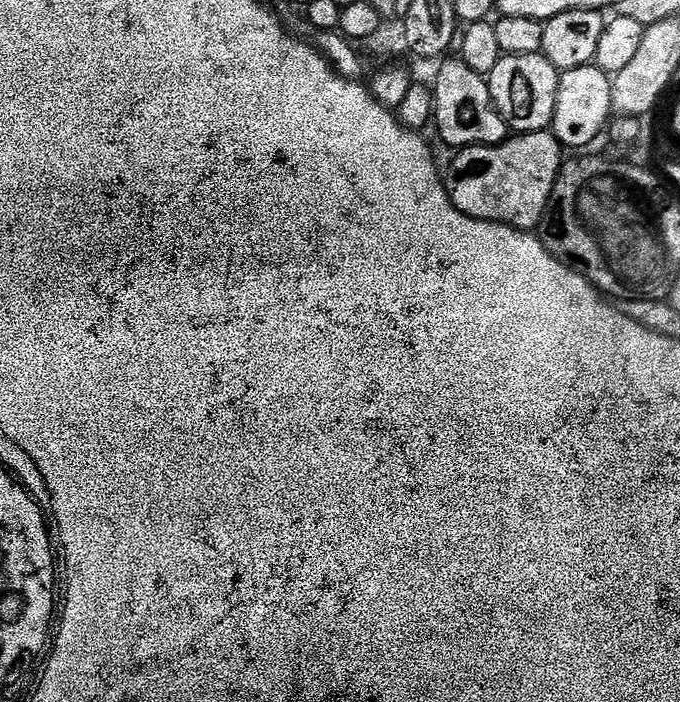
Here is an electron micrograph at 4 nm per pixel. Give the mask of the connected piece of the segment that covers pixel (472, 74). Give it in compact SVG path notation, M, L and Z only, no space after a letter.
M454 56L439 63L439 70L433 89L433 123L441 140L452 150L474 145L501 144L510 134L508 124L493 106L487 79L469 68L465 62Z

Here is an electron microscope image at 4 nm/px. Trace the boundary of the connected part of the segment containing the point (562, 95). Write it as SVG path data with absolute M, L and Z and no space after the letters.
M595 63L591 64L583 64L582 66L578 66L577 68L569 68L567 70L560 72L560 85L558 86L558 102L556 103L556 113L554 114L554 118L552 119L552 123L550 125L550 131L553 136L556 137L557 140L560 141L561 145L565 149L568 148L580 148L576 150L584 150L587 144L592 144L595 142L599 136L602 136L602 133L605 129L608 128L610 123L610 117L613 115L612 111L612 82L609 76L609 73L604 73L602 69L596 68L597 65Z

